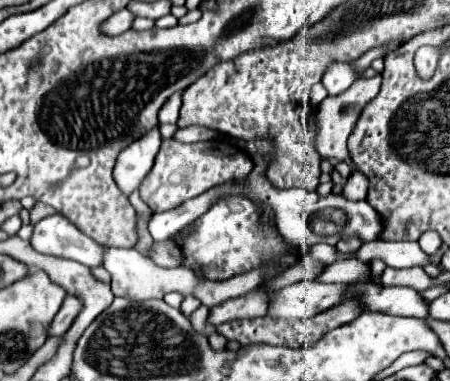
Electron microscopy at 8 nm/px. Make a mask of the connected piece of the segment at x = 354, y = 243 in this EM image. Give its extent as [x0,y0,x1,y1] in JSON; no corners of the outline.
[335,236,361,254]

